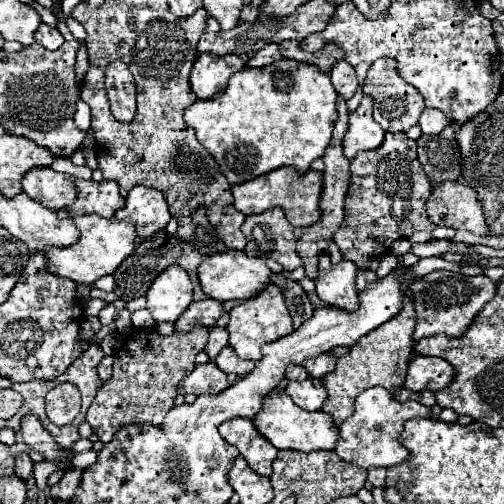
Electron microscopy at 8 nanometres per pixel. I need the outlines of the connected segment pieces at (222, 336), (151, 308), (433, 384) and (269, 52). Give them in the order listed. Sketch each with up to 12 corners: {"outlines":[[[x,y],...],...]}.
{"outlines":[[[210,328],[204,348],[210,360],[228,344],[224,328]],[[178,264],[148,288],[156,322],[176,322],[192,302],[192,282]],[[414,356],[404,386],[438,392],[454,368],[434,356]],[[268,44],[248,58],[248,68],[280,60],[278,44]]]}

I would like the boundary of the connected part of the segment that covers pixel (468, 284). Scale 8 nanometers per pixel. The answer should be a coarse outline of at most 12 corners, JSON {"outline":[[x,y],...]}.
{"outline":[[432,272],[412,286],[414,340],[462,336],[496,296],[480,276]]}

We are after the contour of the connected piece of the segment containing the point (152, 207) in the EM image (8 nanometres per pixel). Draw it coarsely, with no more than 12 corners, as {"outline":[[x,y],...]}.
{"outline":[[134,186],[118,220],[148,238],[172,218],[164,194]]}

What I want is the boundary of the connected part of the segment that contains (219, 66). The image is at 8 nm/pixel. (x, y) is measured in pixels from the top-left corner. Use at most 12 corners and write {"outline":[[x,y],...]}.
{"outline":[[200,56],[190,72],[198,100],[222,92],[238,56]]}

